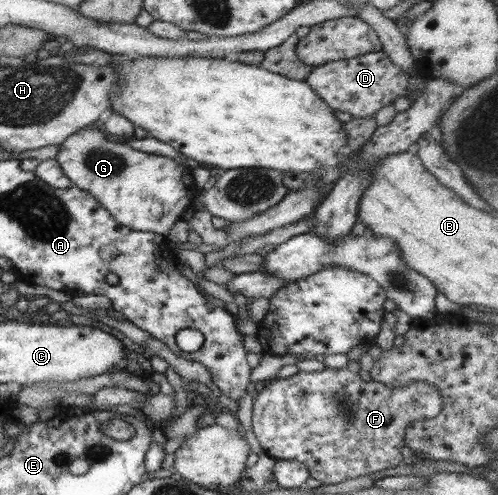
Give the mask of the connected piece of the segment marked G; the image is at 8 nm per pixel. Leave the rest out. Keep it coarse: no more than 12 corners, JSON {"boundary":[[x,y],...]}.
{"boundary":[[99,128],[55,160],[136,231],[166,236],[194,207],[188,166]]}

